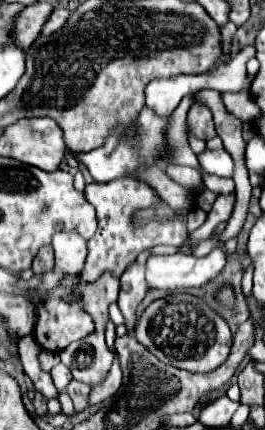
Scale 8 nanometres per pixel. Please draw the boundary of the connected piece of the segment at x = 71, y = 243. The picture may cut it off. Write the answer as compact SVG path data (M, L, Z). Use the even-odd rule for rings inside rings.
M60 232L58 236L54 236L52 240L52 248L54 248L54 260L56 260L56 268L64 274L64 276L78 276L82 274L84 268L84 260L86 260L86 240L78 234L66 234Z

